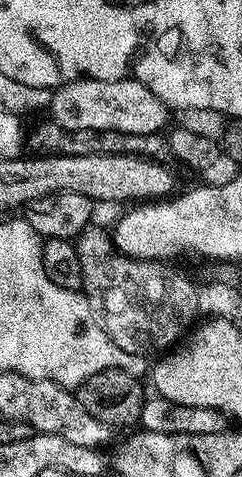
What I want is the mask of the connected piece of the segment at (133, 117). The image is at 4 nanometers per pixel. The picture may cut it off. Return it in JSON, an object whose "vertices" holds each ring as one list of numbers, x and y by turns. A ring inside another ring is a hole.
{"vertices":[[75,79,54,88,49,112,55,118,54,126,66,132,79,129,117,130,121,133,157,134,164,130,169,108,161,102,141,81,118,79]]}

